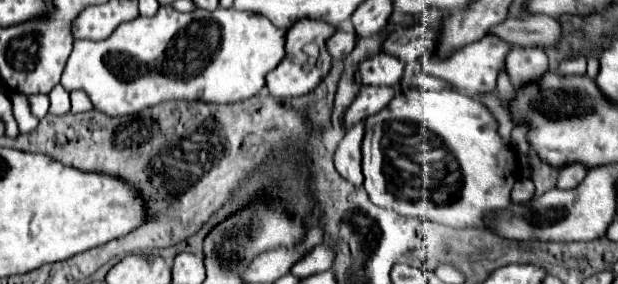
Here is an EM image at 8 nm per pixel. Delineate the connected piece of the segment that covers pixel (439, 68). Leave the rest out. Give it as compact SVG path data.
M485 35L483 39L467 45L465 49L455 51L451 57L445 61L437 61L434 56L428 58L427 55L419 58L422 72L433 77L439 77L443 81L453 83L453 89L459 93L467 93L469 97L477 97L479 93L493 93L497 85L499 73L505 69L505 57L511 51L511 43L497 35Z

